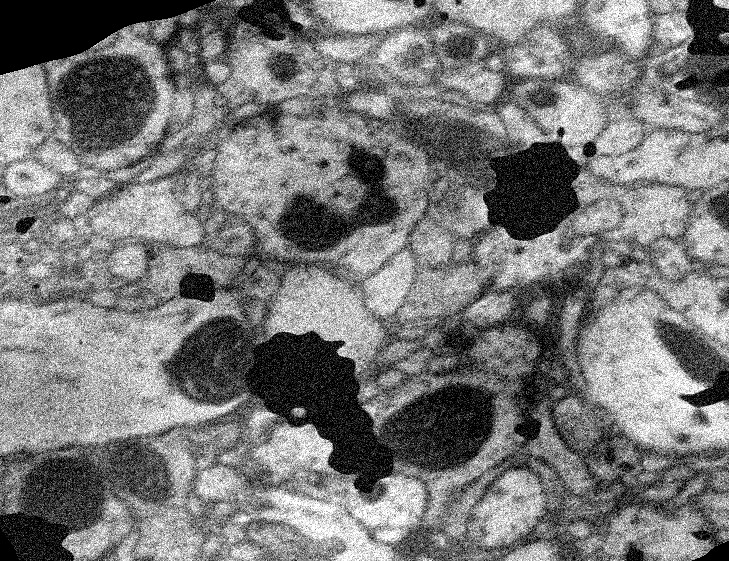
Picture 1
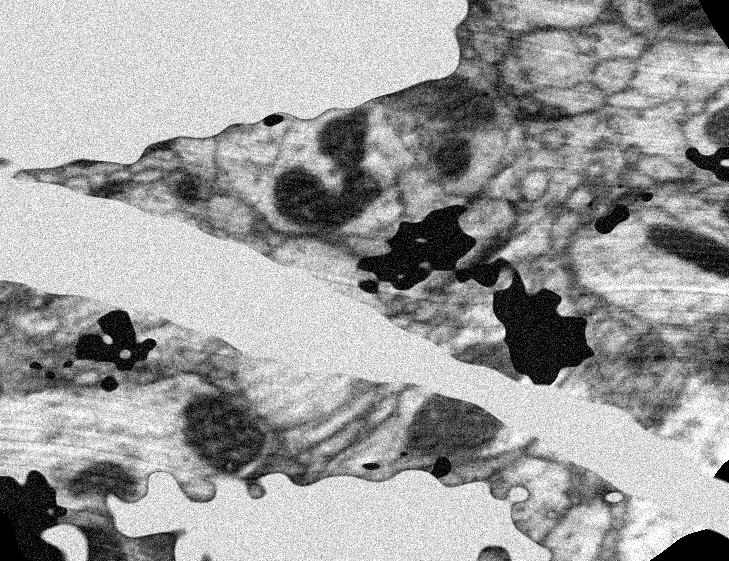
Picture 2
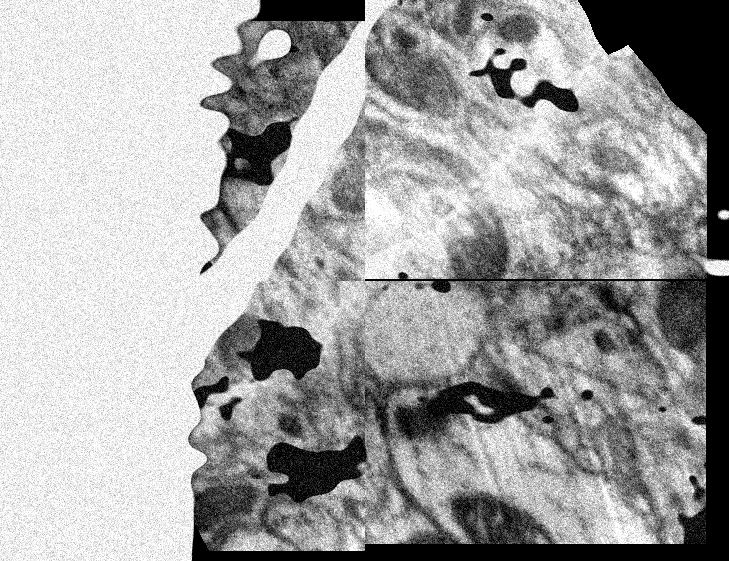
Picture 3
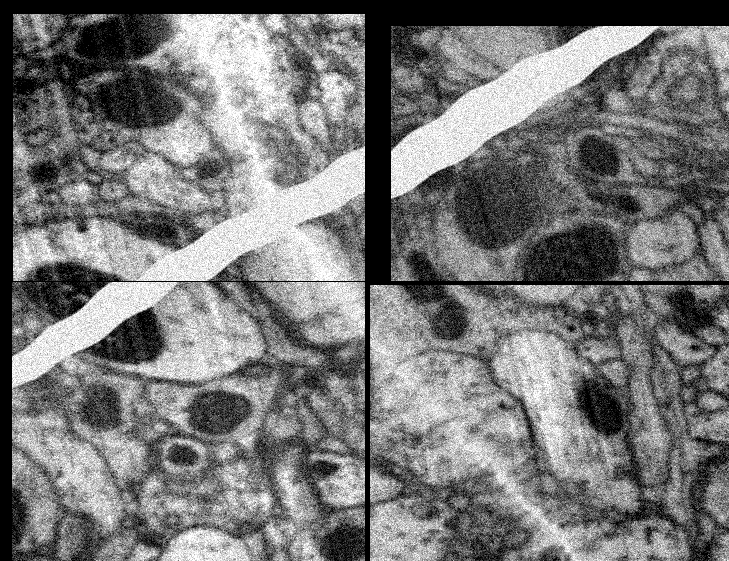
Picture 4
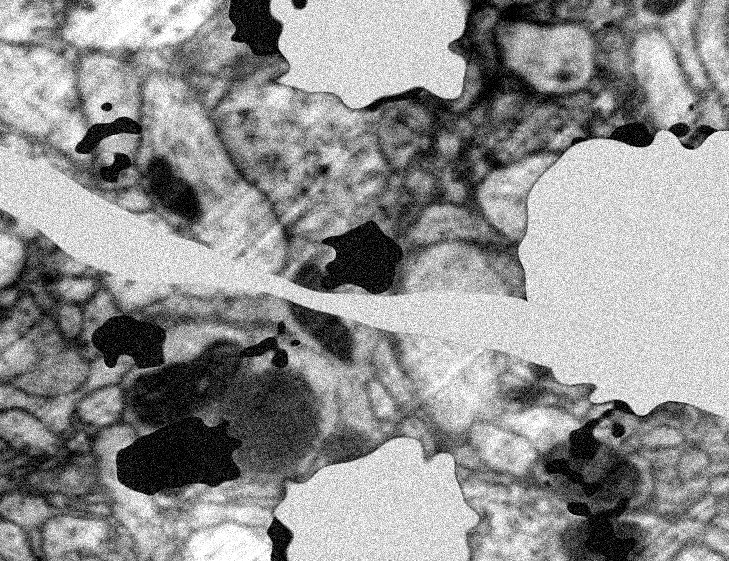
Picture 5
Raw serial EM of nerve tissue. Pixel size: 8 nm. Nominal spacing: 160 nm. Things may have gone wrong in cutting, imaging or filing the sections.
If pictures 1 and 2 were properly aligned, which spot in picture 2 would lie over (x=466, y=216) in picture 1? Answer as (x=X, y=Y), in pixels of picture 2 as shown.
(x=464, y=176)

